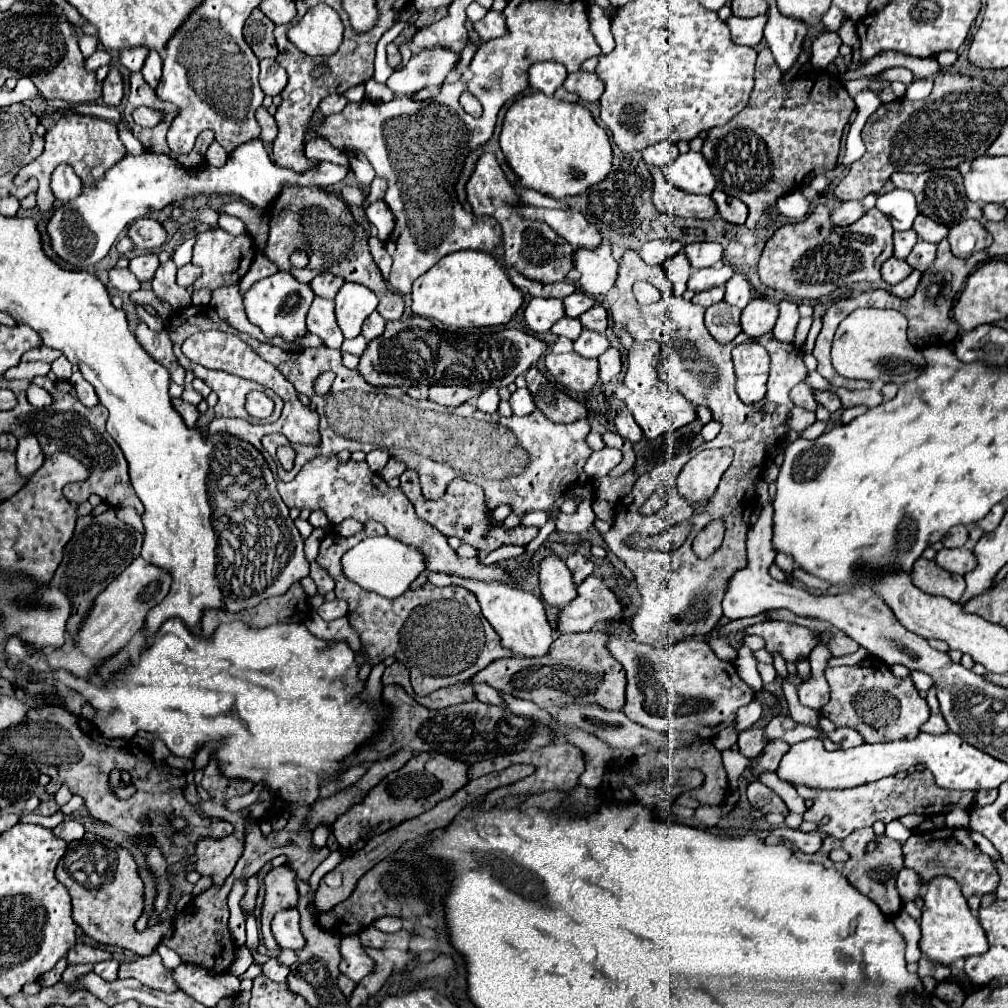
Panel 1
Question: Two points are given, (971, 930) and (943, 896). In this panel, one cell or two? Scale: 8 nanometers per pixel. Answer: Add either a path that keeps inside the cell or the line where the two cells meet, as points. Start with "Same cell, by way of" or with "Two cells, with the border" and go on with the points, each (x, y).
Same cell, by way of (960, 915)

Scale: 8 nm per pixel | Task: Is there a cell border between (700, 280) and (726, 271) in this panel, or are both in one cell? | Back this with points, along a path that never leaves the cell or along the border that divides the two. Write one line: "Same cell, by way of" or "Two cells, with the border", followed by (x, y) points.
Same cell, by way of (711, 274)

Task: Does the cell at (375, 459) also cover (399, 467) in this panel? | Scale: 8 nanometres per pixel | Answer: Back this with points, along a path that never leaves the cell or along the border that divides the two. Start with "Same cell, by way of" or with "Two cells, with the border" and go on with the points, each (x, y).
Two cells, with the border (380, 474), (383, 471), (384, 467), (387, 465), (390, 457)

